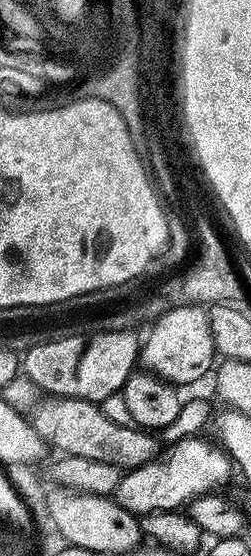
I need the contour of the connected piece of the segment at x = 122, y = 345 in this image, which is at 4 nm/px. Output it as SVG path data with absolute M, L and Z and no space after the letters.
M132 330L95 335L87 342L82 337L69 336L67 339L39 345L23 355L21 365L26 378L42 392L45 390L45 393L55 397L102 403L122 390L140 357L141 339Z

